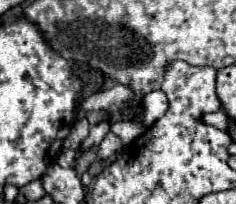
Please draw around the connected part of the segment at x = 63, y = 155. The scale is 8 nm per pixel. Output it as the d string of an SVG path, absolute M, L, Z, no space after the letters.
M68 148L60 150L60 156L56 158L56 162L62 166L62 168L70 168L75 166L76 151Z

